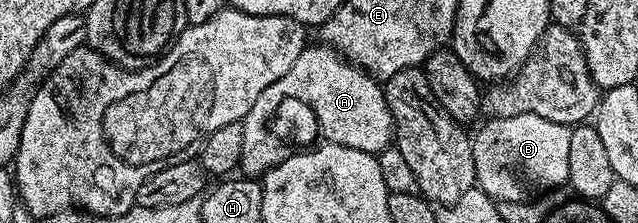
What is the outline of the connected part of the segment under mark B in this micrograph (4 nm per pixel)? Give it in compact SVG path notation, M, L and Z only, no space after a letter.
M538 114L488 119L472 137L477 186L495 201L523 203L534 193L564 185L569 177L568 154L571 128Z

